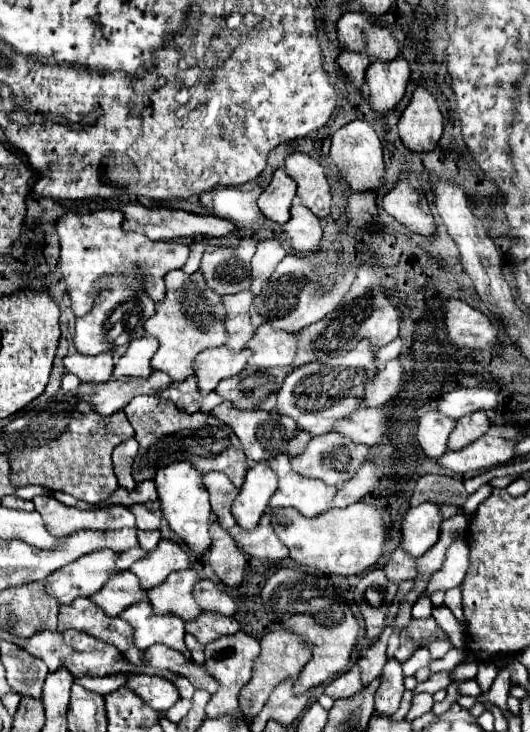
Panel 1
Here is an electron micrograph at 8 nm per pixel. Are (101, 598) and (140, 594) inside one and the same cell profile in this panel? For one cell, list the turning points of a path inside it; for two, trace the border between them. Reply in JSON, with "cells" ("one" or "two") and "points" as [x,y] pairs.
{"cells":"one","points":[[120,597]]}

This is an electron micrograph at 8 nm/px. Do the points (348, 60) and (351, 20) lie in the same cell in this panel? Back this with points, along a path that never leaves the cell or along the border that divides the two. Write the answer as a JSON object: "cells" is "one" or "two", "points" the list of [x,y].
{"cells":"two","points":[[341,47],[347,47],[351,50],[357,50],[362,53],[367,53],[372,59]]}

